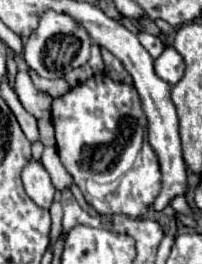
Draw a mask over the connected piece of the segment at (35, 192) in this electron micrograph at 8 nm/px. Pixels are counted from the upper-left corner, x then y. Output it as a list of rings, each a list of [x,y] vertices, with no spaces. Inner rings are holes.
[[[31,158],[27,162],[27,166],[21,172],[21,180],[25,186],[27,196],[41,208],[49,208],[53,202],[53,194],[55,194],[55,186],[49,178],[49,172],[45,170],[45,166],[41,162],[37,162],[35,158]]]

